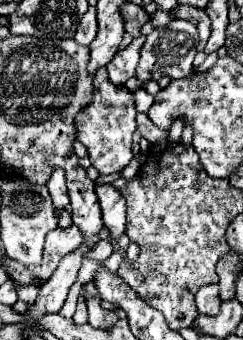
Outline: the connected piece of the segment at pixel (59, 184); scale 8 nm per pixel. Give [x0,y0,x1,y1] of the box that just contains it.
[47,168,69,208]

